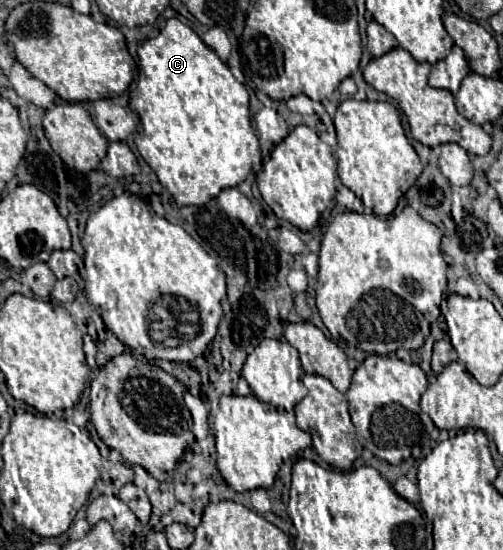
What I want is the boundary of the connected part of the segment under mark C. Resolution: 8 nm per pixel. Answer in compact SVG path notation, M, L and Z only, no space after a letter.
M177 18L167 20L159 36L147 40L137 54L139 77L134 90L137 94L130 99L129 107L141 118L143 138L135 144L159 182L173 194L179 206L205 204L211 198L217 198L223 188L239 186L251 172L255 156L259 156L259 140L251 126L249 94L245 86L239 84L229 66Z

